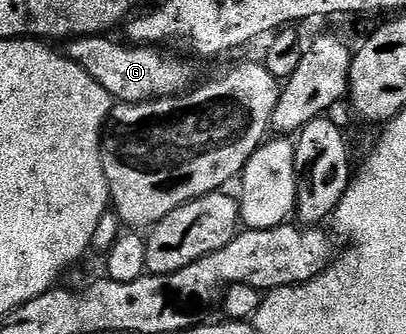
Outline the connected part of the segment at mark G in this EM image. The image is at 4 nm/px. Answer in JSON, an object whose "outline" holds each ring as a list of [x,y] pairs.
{"outline":[[[105,34],[75,36],[64,45],[63,51],[71,62],[87,70],[87,74],[91,74],[91,78],[95,78],[114,101],[141,104],[145,100],[158,100],[161,96],[179,96],[189,91],[194,83],[193,68],[187,61],[177,56],[161,56],[162,49],[157,46],[130,46],[109,38]]]}

